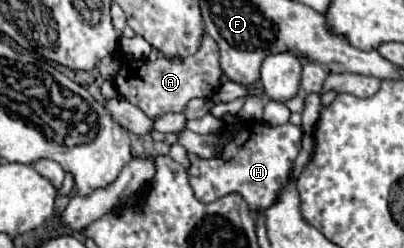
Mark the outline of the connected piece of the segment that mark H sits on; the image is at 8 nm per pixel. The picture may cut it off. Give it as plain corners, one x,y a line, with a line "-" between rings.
264,121
242,123
238,129
234,129
232,139
220,149
220,155
201,159
194,153
188,153
190,167
186,169
186,173
190,187
194,195
205,203
236,193
246,201
250,213
256,215
278,203
280,191
290,181
290,171
300,151
300,139
302,129
292,123
278,127
272,127

